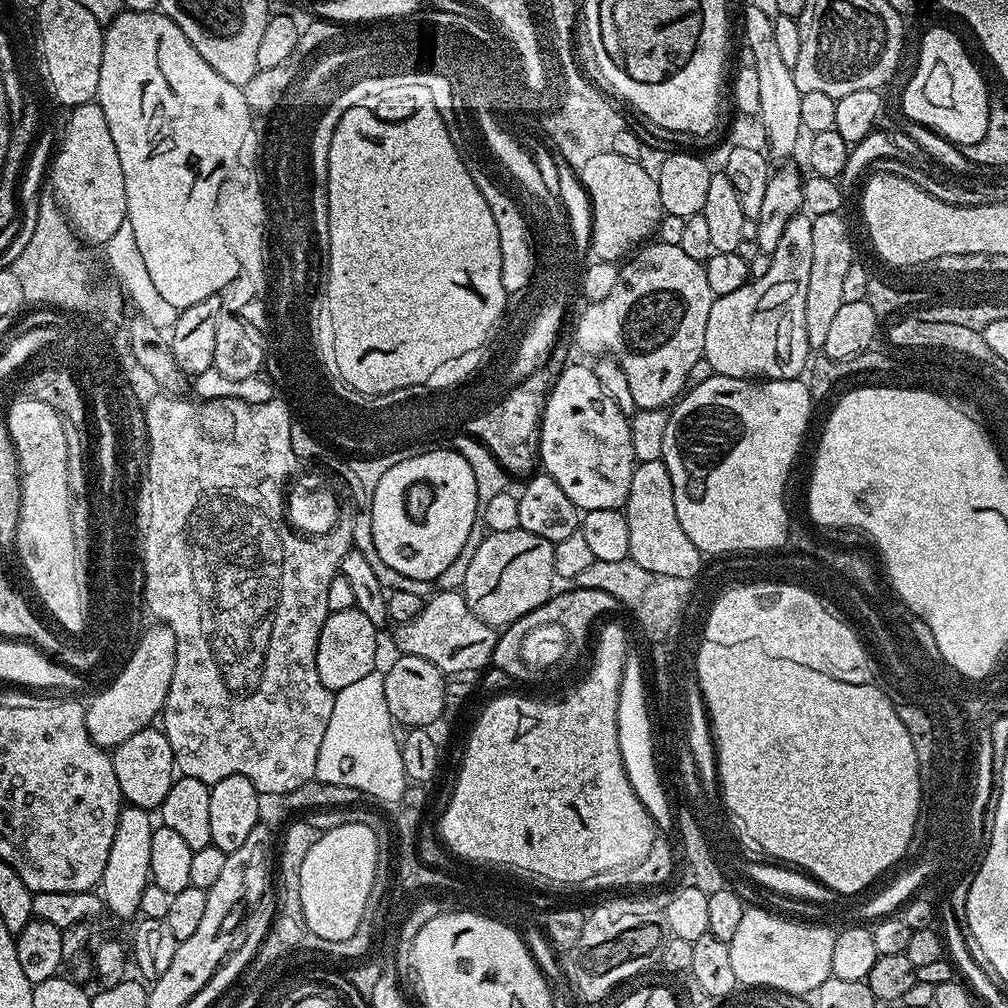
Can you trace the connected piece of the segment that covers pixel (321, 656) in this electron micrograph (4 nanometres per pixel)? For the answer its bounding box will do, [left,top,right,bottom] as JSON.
[316,607,378,694]

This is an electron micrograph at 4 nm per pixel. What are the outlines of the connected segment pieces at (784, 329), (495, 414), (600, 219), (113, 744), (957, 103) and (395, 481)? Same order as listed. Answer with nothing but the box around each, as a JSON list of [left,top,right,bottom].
[[704,214,814,380],[472,362,565,474],[578,151,664,263],[84,622,176,750],[900,28,988,146],[372,449,475,581]]

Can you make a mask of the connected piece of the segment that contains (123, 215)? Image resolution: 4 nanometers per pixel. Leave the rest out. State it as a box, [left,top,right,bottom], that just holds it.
[50,104,128,246]

